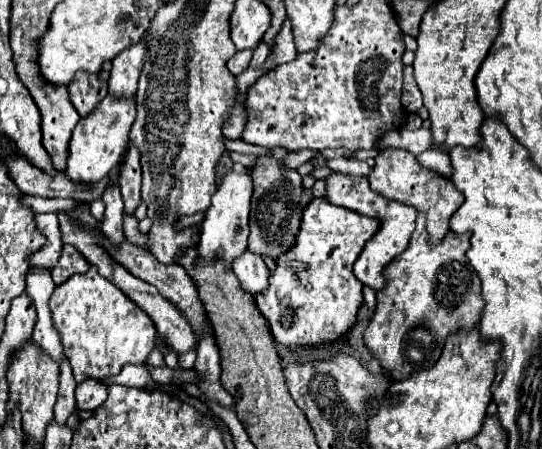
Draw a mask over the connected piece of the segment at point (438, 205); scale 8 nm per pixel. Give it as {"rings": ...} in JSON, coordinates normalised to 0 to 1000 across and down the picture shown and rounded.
{"rings":[[[712,327],[712,332],[701,332],[701,341],[694,345],[694,367],[686,372],[683,390],[679,390],[679,403],[683,403],[683,416],[686,425],[716,439],[716,443],[727,443],[727,448],[738,448],[738,452],[753,452],[760,461],[768,461],[771,470],[786,474],[786,510],[793,519],[793,541],[812,541],[819,532],[819,523],[827,519],[827,492],[830,483],[841,474],[841,465],[856,452],[856,434],[838,416],[838,408],[786,372],[779,372],[768,354],[768,345],[760,345],[756,336],[749,332],[723,332],[723,327]]]}

